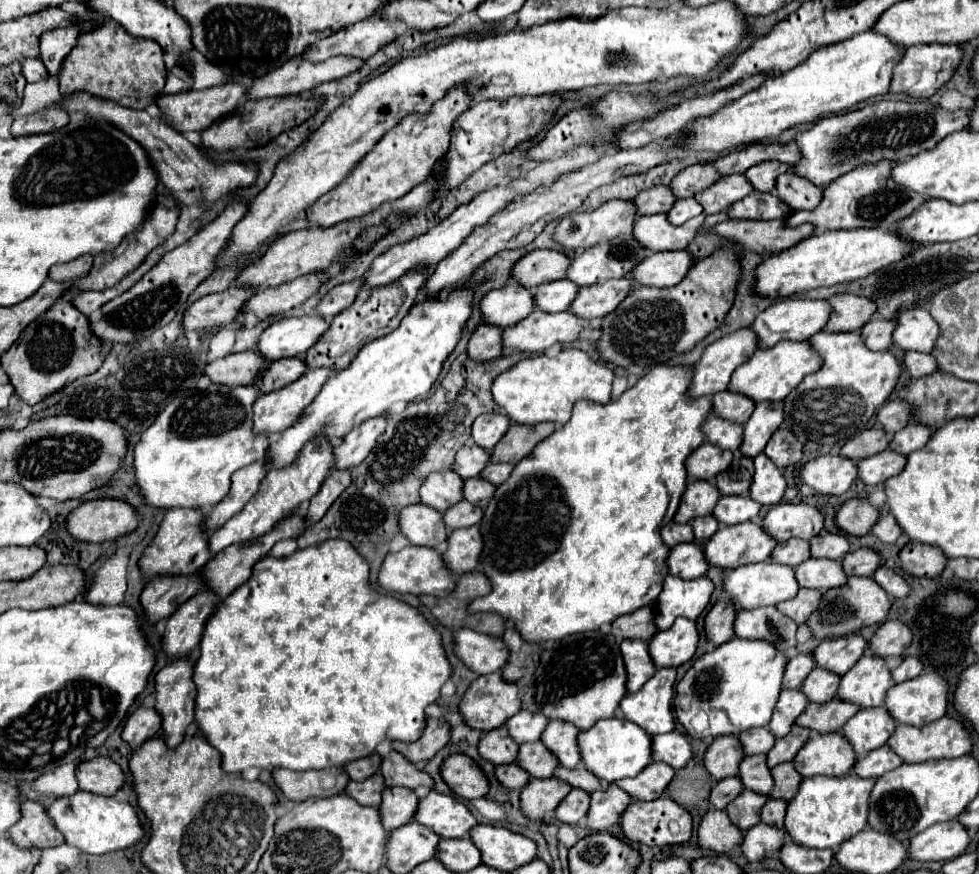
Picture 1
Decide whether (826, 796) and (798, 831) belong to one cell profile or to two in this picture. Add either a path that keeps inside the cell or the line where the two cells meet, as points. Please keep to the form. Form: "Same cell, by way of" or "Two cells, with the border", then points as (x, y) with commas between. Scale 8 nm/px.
Same cell, by way of (825, 792), (802, 796)

